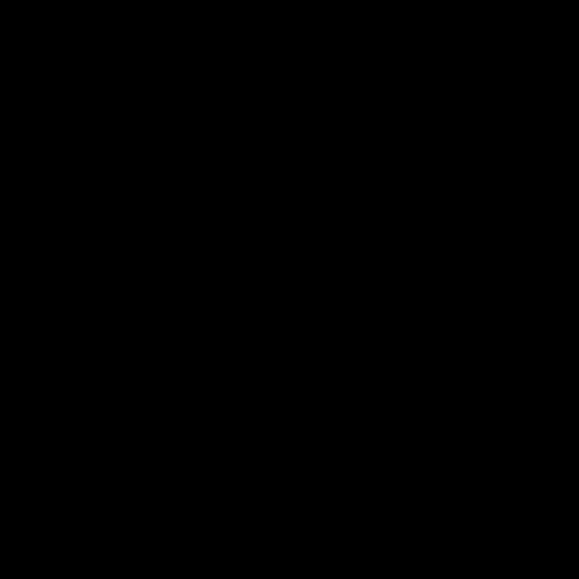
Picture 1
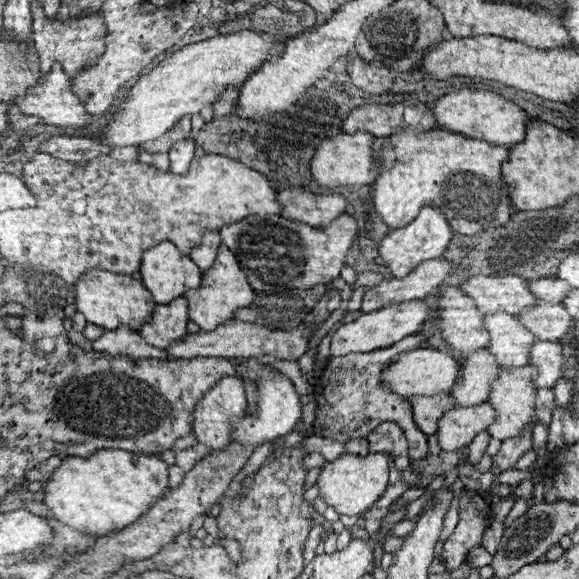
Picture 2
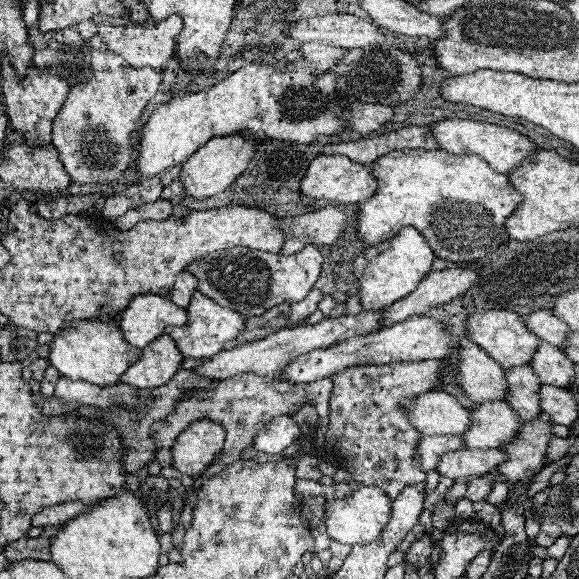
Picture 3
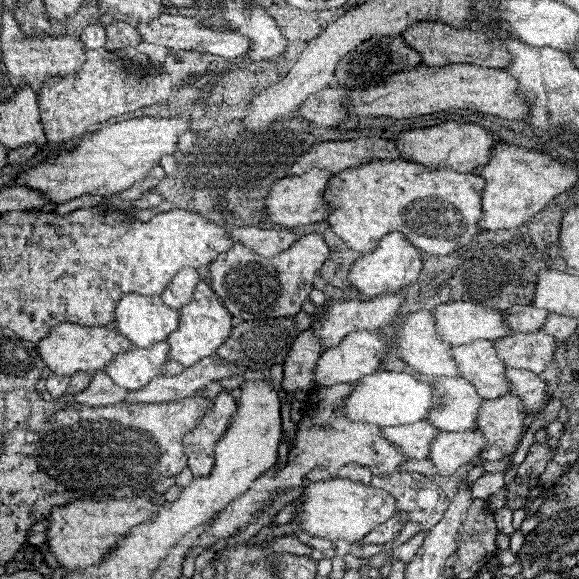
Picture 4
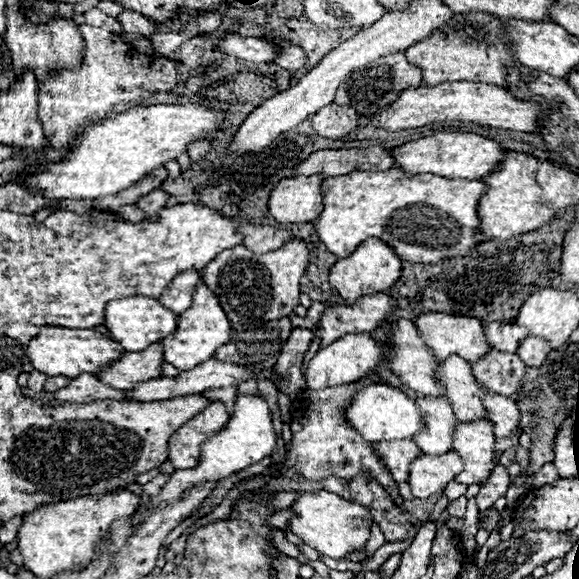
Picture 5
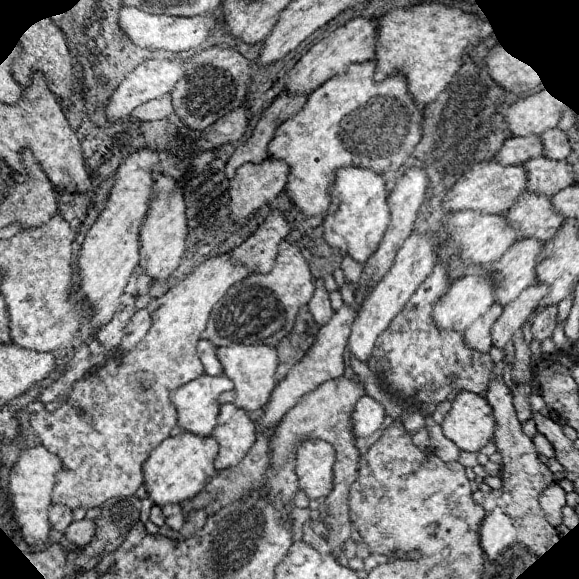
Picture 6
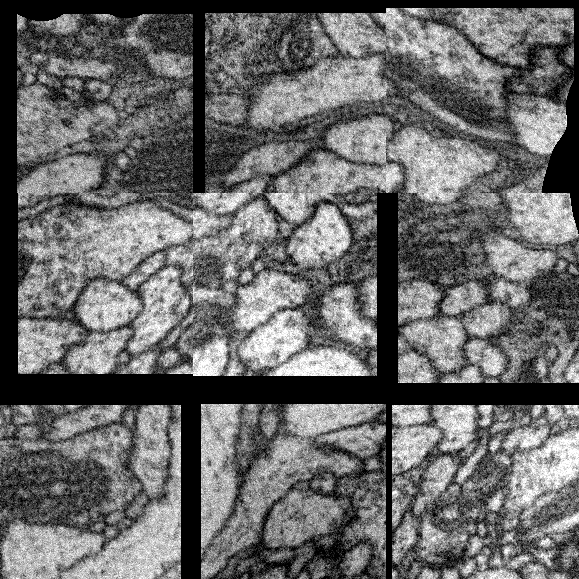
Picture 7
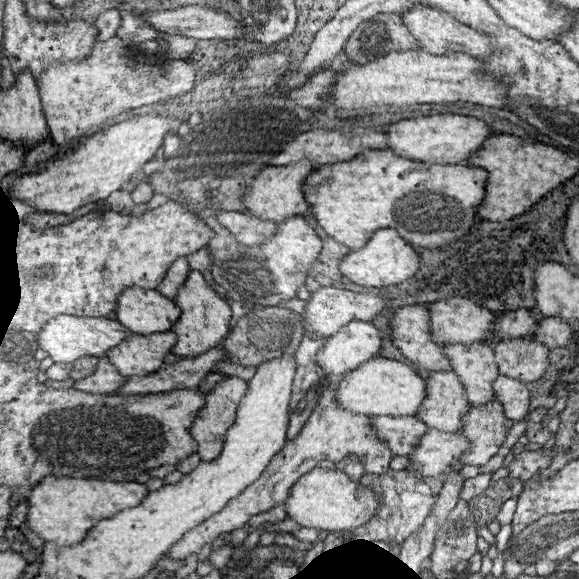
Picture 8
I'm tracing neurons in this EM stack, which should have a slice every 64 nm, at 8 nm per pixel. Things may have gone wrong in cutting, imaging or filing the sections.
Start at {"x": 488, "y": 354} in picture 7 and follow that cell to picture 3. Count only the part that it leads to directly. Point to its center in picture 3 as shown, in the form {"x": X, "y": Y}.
{"x": 560, "y": 403}

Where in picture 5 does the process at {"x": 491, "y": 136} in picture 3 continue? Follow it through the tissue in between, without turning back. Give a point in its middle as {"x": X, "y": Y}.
{"x": 458, "y": 155}

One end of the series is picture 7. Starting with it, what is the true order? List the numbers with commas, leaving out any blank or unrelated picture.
7, 8, 4, 5, 2, 6, 3

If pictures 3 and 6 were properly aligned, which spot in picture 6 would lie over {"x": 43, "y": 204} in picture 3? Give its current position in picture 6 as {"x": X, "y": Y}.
{"x": 54, "y": 395}

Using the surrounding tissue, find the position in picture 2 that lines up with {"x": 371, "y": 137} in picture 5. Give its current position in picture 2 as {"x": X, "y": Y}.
{"x": 403, "y": 93}

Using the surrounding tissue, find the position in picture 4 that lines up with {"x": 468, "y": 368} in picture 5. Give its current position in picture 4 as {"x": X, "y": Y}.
{"x": 499, "y": 350}

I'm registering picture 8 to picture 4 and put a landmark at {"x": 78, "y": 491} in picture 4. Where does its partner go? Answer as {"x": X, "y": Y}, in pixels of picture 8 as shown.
{"x": 70, "y": 472}

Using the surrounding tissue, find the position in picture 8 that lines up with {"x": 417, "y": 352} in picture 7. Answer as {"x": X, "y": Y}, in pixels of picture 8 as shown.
{"x": 445, "y": 372}

